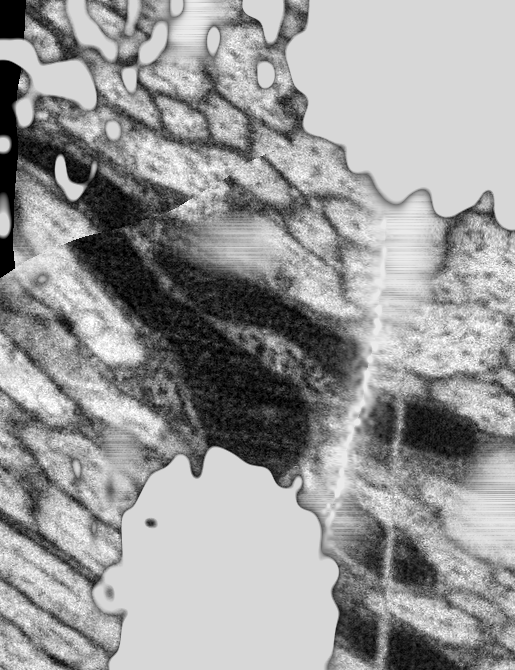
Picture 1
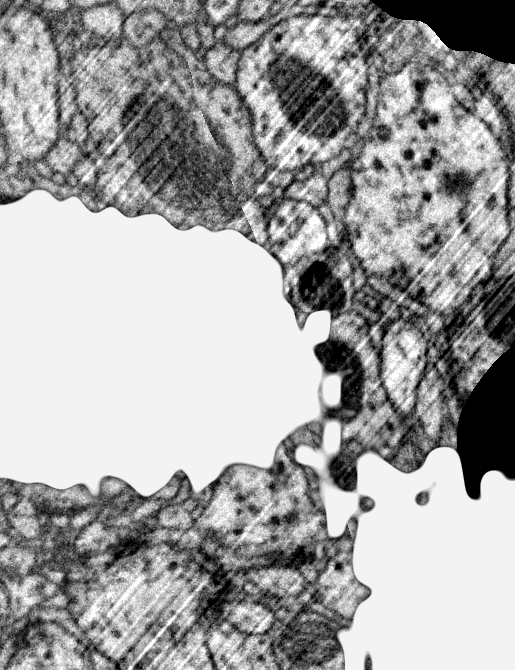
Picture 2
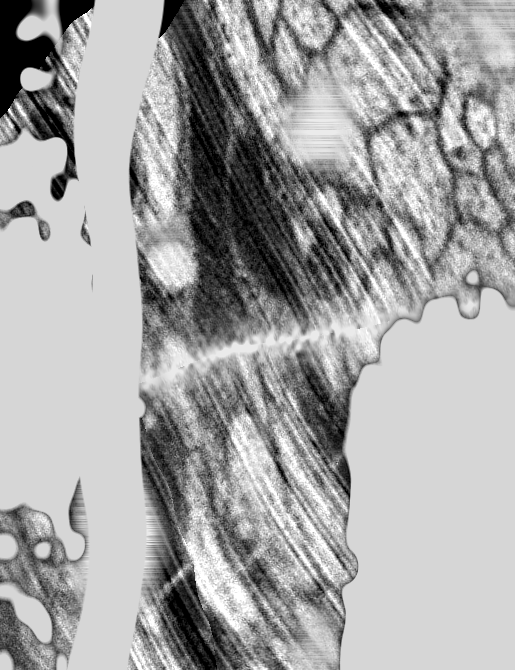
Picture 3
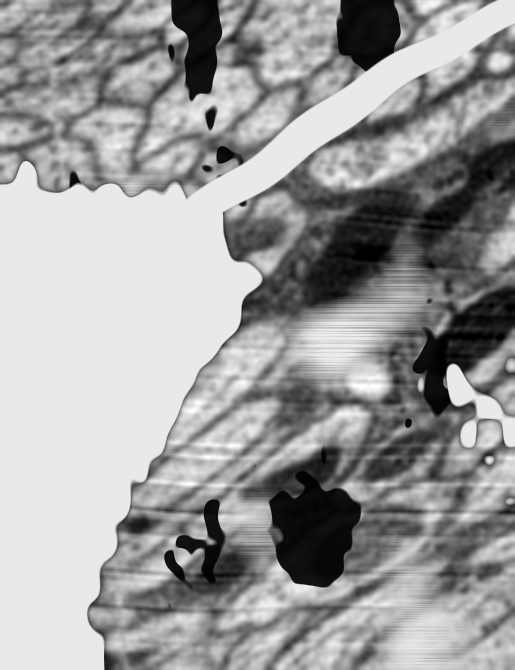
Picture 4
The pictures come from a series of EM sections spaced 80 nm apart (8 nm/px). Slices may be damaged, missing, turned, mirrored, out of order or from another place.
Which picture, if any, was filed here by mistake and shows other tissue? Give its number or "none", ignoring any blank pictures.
2

